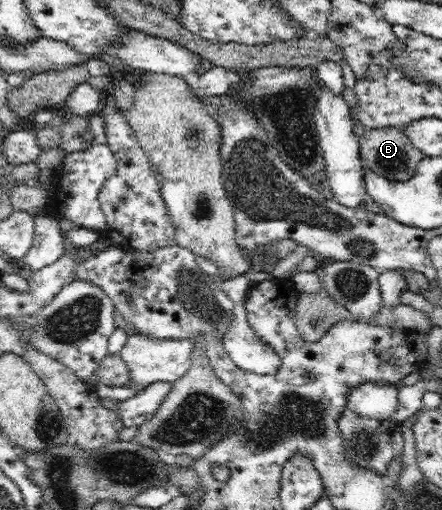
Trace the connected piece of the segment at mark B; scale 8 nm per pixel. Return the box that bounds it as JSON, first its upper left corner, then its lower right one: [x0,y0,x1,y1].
[359,126,423,183]

